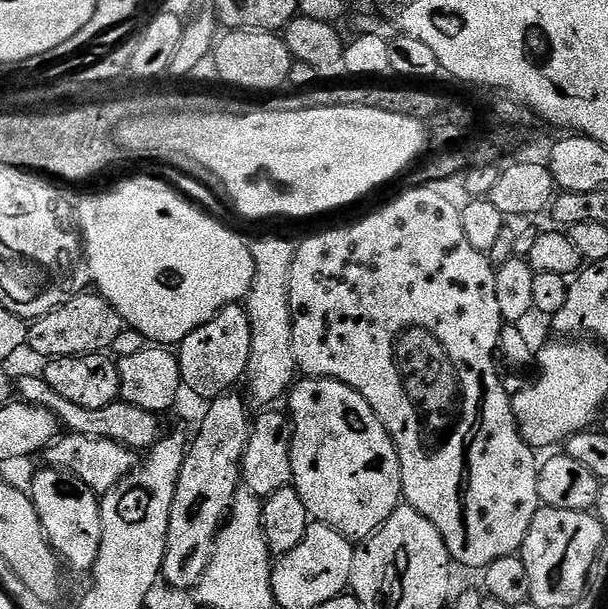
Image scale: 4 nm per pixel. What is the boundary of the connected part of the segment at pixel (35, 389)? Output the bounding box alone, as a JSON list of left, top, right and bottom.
[18,374,158,452]

